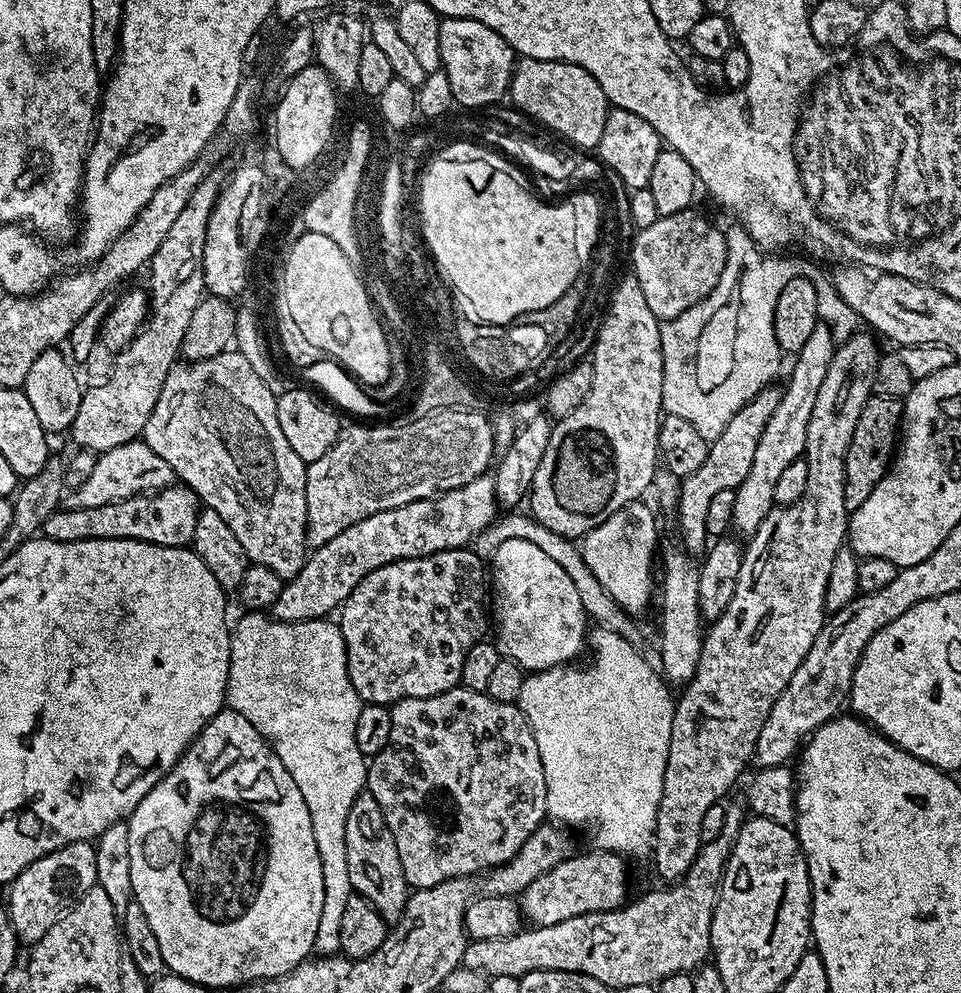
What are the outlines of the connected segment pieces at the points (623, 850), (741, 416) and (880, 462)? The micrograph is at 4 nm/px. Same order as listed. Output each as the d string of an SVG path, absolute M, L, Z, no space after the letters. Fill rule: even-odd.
M508 512L492 523L485 531L477 536L473 541L473 551L479 556L480 559L491 559L494 551L498 550L499 546L502 546L503 542L510 541L511 538L521 538L523 541L528 541L537 546L540 550L545 551L546 554L550 554L550 558L554 562L558 562L558 566L562 567L562 570L566 570L566 574L573 579L574 586L577 587L578 598L582 601L583 610L589 616L589 619L596 625L601 627L600 629L593 631L590 636L590 648L593 648L592 652L592 665L589 666L585 672L579 672L576 666L561 666L558 668L548 668L545 672L533 672L525 675L522 682L522 694L518 701L518 707L524 711L524 717L530 722L532 727L532 733L534 738L538 742L538 754L542 754L542 766L544 767L544 773L546 774L546 802L548 803L548 816L553 821L559 822L561 825L572 828L592 828L592 840L597 849L602 852L614 852L621 857L629 858L628 856L644 856L653 851L654 848L654 833L656 830L656 815L658 814L658 806L660 805L660 799L662 798L662 782L664 781L664 775L666 774L666 758L668 757L668 751L670 750L670 730L672 729L672 723L674 722L674 710L676 705L674 703L674 695L672 696L673 689L669 687L663 676L664 662L662 661L662 652L657 643L652 643L644 639L643 634L640 632L635 620L629 613L625 613L621 610L616 602L608 594L606 594L605 588L594 574L590 573L590 568L586 566L583 551L575 544L571 539L562 535L554 534L548 527L542 526L537 520L533 519L531 515L523 512Z
M769 386L762 389L753 400L746 402L730 422L726 422L726 430L718 434L718 438L711 441L706 454L706 462L694 470L694 474L683 477L679 481L676 494L676 524L684 535L682 548L688 554L698 554L705 551L710 537L706 530L706 513L710 507L710 498L722 490L735 490L750 474L750 465L754 463L754 450L758 446L758 438L762 430L766 430L766 422L770 422L770 414L774 414L774 406L778 406L781 389Z
M871 395L862 406L862 414L858 418L858 426L854 426L852 441L848 447L848 457L846 462L846 502L849 513L858 510L866 498L870 498L870 493L878 482L888 473L888 469L894 459L894 453L898 448L898 433L902 428L902 417L904 415L904 405L897 397Z

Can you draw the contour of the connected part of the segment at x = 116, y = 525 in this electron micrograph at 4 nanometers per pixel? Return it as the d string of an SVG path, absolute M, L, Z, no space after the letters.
M176 482L172 487L162 488L159 492L131 496L122 502L114 502L97 508L61 507L48 515L42 532L47 539L58 542L145 540L167 548L183 548L191 545L194 530L198 526L200 511L202 511L202 505L195 494L183 483Z

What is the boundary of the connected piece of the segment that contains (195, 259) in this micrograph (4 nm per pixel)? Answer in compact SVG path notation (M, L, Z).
M209 174L198 182L190 202L178 213L177 220L170 226L162 246L152 256L148 272L147 291L150 293L150 311L140 333L126 347L115 353L108 381L101 388L92 388L83 393L78 414L70 429L75 447L97 454L114 450L126 442L137 439L143 433L146 422L158 402L158 394L166 382L166 374L178 362L182 338L190 317L198 310L204 299L204 271L202 253L206 250L206 226L220 196L222 180Z

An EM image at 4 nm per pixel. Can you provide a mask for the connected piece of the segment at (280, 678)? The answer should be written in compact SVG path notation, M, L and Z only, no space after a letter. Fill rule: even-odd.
M245 611L243 615L244 617L237 624L235 621L234 627L231 629L232 649L230 650L230 674L228 675L226 704L238 714L242 714L242 718L246 718L246 722L250 722L250 726L254 726L254 730L258 730L258 734L272 745L272 749L276 751L276 757L282 762L282 766L286 766L290 778L294 778L294 786L298 786L298 790L302 790L302 802L306 802L306 810L310 810L310 822L314 826L314 842L318 842L318 854L322 858L322 886L324 887L322 918L318 918L318 934L314 934L314 952L317 957L335 956L340 952L338 933L342 926L342 913L346 910L346 898L350 898L354 894L350 886L350 866L346 866L346 814L350 814L350 806L354 806L354 802L359 798L360 793L365 791L368 782L366 757L358 750L358 742L356 741L356 723L362 701L350 682L346 646L342 638L342 630L335 619L321 618L319 620L286 622L262 612Z

